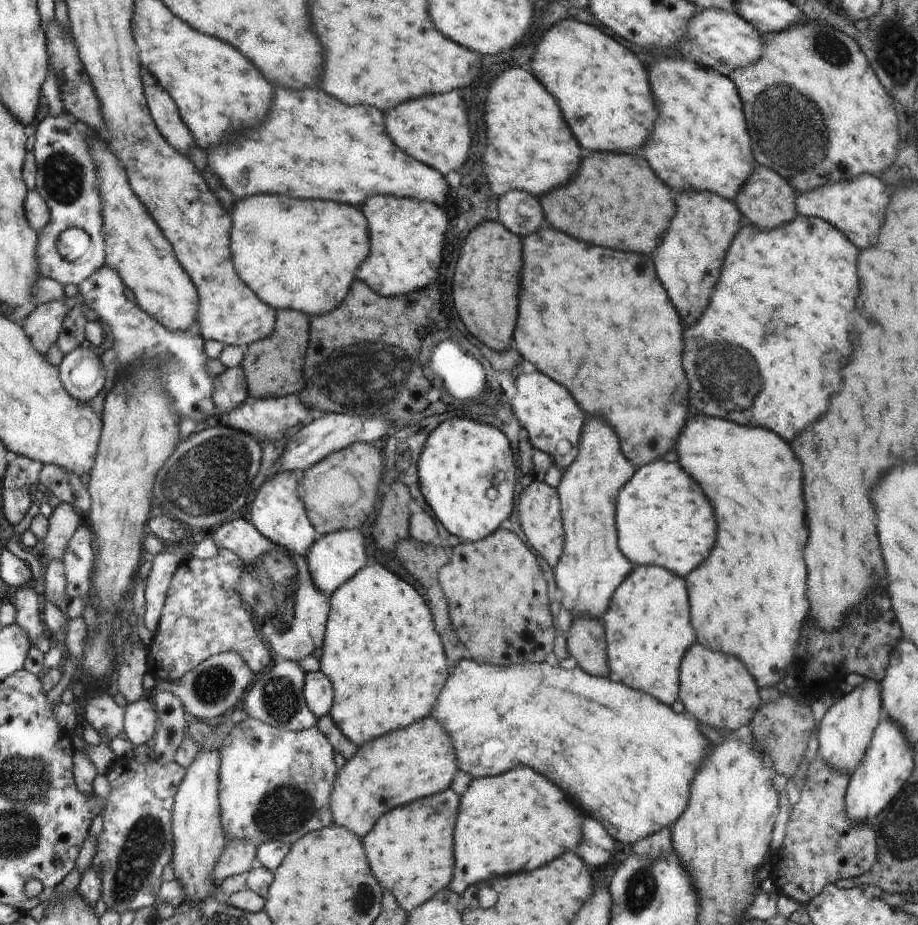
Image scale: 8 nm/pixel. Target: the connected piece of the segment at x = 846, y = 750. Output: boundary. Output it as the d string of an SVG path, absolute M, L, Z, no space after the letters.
M867 679L864 684L857 686L833 703L825 713L820 722L818 734L816 734L817 754L833 771L846 773L850 778L860 766L860 761L868 750L882 710L879 683Z

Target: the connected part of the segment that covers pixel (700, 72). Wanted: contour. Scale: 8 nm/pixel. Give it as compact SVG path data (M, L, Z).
M682 57L677 60L660 58L650 72L652 92L656 92L656 104L660 104L660 120L656 120L652 140L648 140L648 150L643 157L652 164L652 168L656 168L656 176L660 176L660 180L668 180L668 184L676 190L710 191L726 200L734 200L756 166L735 81L730 76L722 76L714 69Z

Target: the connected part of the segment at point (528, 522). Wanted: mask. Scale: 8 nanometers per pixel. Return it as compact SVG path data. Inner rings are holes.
M533 481L525 487L518 504L519 520L522 532L526 535L526 540L530 542L532 548L540 553L546 560L550 568L554 568L563 556L565 534L562 532L562 520L560 520L560 502L558 502L559 492L547 485L544 481Z

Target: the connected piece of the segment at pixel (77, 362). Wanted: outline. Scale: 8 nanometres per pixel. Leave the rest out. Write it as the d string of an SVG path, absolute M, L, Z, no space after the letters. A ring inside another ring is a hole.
M82 344L70 351L58 367L64 388L82 402L90 402L104 388L102 359L88 346Z

